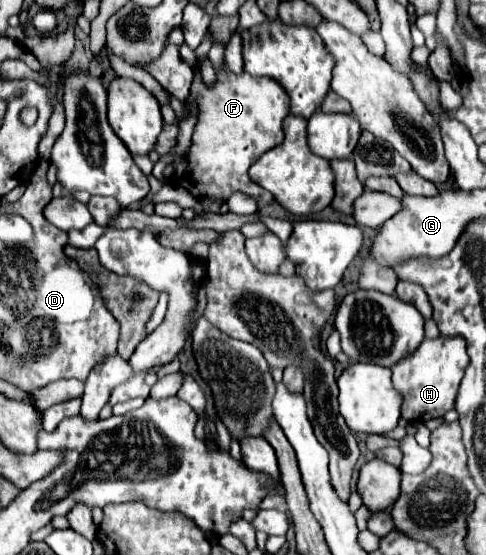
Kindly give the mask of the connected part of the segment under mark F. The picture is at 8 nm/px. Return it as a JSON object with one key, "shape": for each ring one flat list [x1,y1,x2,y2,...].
{"shape":[[223,63,215,71,217,80,213,86,206,85,199,75,193,77,191,91,183,101,185,113,175,119,171,125,163,125,161,135,157,137,155,151,159,155,167,155,177,145,179,123,193,113,193,103,197,109,197,123,191,137,191,147,183,155,179,155,173,165,170,176,171,184,182,186,195,199,211,198,227,201,233,193,241,191,257,199,259,209,273,201,273,195,259,185,255,185,247,171,249,167,269,149,283,141,281,123,289,115,289,97,271,77,253,77,243,71,235,75]]}

